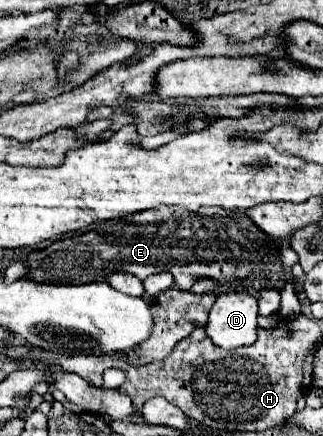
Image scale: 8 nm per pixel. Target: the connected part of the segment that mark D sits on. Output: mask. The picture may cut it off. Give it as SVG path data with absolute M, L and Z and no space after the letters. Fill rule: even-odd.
M225 292L217 298L205 326L215 346L233 350L257 340L257 300L247 292Z

